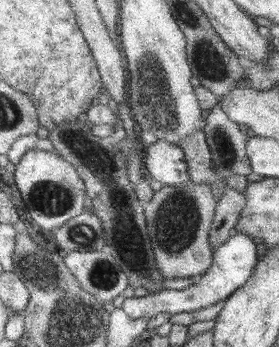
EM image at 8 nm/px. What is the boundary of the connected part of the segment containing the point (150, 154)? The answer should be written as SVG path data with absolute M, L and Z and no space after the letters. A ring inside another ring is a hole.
M158 139L157 143L153 143L146 148L144 152L144 169L145 174L149 178L158 180L164 186L173 186L186 184L191 180L190 166L186 161L186 153L182 149L181 144L171 143L171 141L165 141Z

